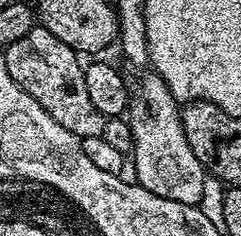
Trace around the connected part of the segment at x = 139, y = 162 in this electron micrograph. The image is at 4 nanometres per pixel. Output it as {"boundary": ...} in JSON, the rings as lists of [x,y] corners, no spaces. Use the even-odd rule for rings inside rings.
{"boundary":[[[148,71],[144,75],[140,81],[140,89],[131,90],[126,110],[126,120],[133,135],[130,165],[131,168],[132,165],[136,168],[135,180],[146,187],[146,191],[160,195],[162,199],[199,205],[206,171],[202,163],[198,163],[198,155],[190,151],[190,143],[186,143],[186,135],[180,122],[181,106],[159,73]]]}

